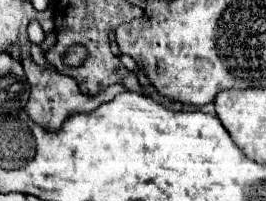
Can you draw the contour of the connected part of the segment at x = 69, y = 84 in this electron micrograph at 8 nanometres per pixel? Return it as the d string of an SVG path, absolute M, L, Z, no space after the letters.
M30 57L24 59L22 65L24 65L26 77L28 77L28 83L30 83L30 91L32 91L30 101L26 105L26 111L36 123L40 123L44 129L50 129L50 131L60 129L60 125L68 119L68 115L72 115L72 113L88 113L88 111L96 109L98 105L102 105L106 101L112 101L118 93L124 91L124 87L118 83L118 85L112 85L112 87L104 89L100 95L88 97L88 95L80 93L78 83L68 75L62 75L62 73L58 73L54 69L46 69L42 65L36 65Z

